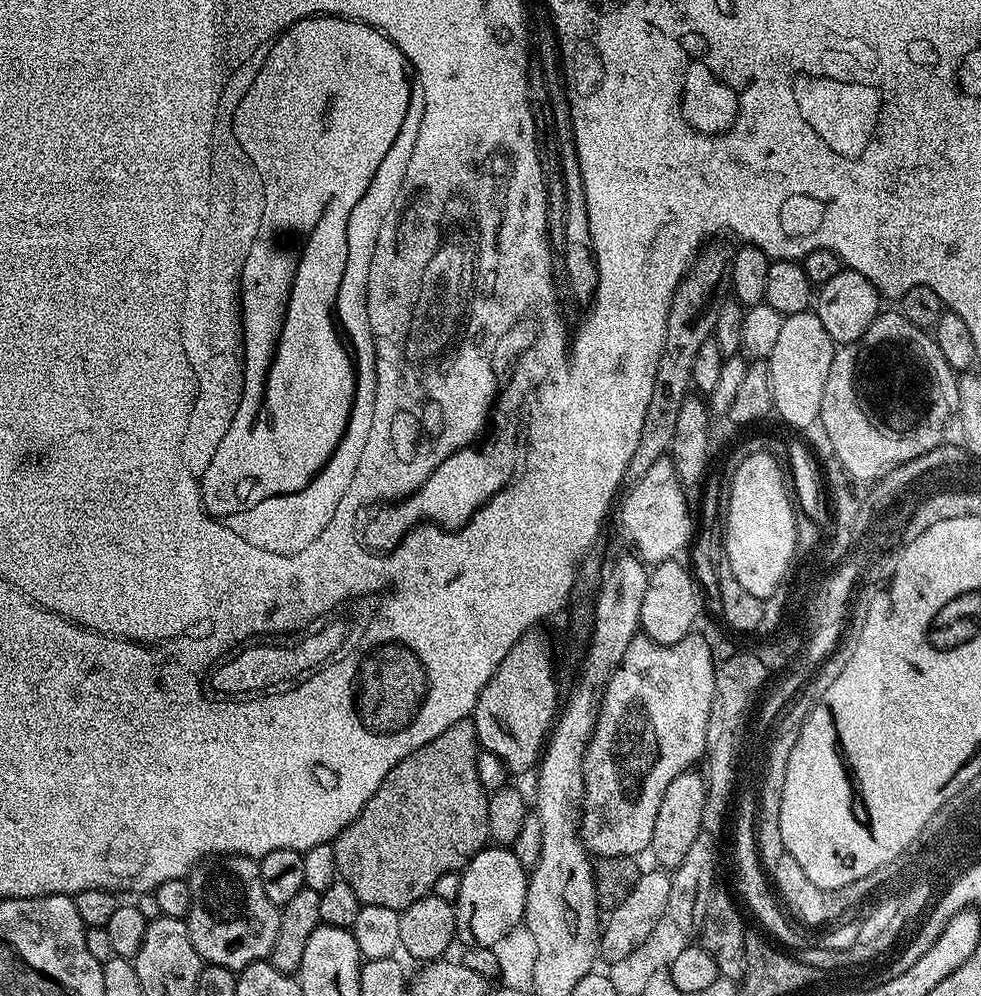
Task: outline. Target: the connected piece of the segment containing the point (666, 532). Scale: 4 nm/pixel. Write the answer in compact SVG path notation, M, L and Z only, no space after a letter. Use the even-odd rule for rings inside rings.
M671 459L654 462L627 489L624 501L615 509L616 528L620 536L629 544L631 551L639 556L645 565L655 566L664 560L679 557L680 551L689 547L694 536L694 516L688 513L686 490L681 487Z

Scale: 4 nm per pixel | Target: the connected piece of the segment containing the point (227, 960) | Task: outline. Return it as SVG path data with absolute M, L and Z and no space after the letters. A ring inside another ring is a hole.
M216 854L201 860L188 873L186 879L190 886L190 910L186 923L190 942L200 955L201 961L239 970L247 964L255 964L258 960L268 960L271 957L274 938L278 938L280 908L270 902L270 898L266 898L266 890L262 887L260 877L260 865L253 857Z

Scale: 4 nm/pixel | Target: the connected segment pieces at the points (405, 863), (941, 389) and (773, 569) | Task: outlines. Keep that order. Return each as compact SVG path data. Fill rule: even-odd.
M469 718L454 722L454 726L450 726L450 730L442 730L442 734L438 734L438 738L426 742L426 746L422 746L418 750L411 752L406 758L402 758L402 762L398 762L398 766L394 766L390 770L390 774L386 774L386 778L382 778L382 786L378 786L378 790L374 790L374 794L366 802L366 806L362 806L362 810L358 815L336 835L335 840L331 841L339 879L347 882L350 890L354 890L354 894L358 894L361 905L384 906L401 913L406 906L410 906L410 902L429 895L434 882L438 882L438 878L442 878L442 874L460 872L486 847L490 840L487 830L489 793L479 784L478 772L475 770L477 753L478 741L475 719Z
M888 310L881 311L876 321L866 330L866 334L862 334L862 338L858 338L854 342L837 347L836 357L832 360L830 366L830 374L826 378L826 390L822 390L822 406L820 407L820 418L822 425L826 428L828 437L828 447L832 448L834 456L838 458L838 462L842 464L846 472L851 474L857 482L877 482L890 471L894 470L900 464L910 462L920 455L926 454L928 451L934 450L936 447L943 445L944 431L948 428L948 423L953 423L954 417L957 415L960 407L960 385L958 383L957 373L946 362L946 358L942 358L942 350L938 350L935 339L925 329L916 328L910 322L906 322L906 318L900 315L899 311Z
M770 453L752 454L730 478L728 490L728 515L724 525L724 549L730 562L730 570L734 570L734 578L742 582L750 594L764 597L774 585L779 574L784 572L786 554L792 552L792 524L788 516L788 500L784 500L784 488L780 485L780 472L776 466L780 462Z

